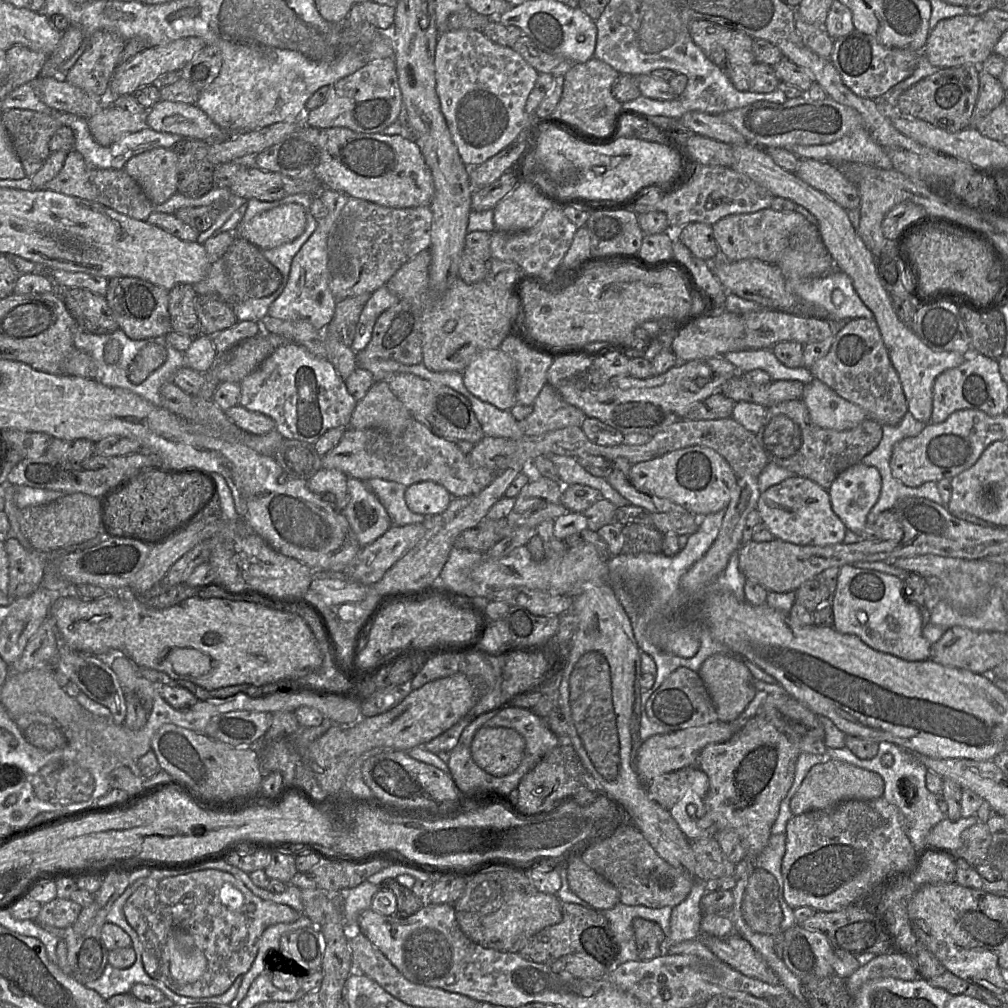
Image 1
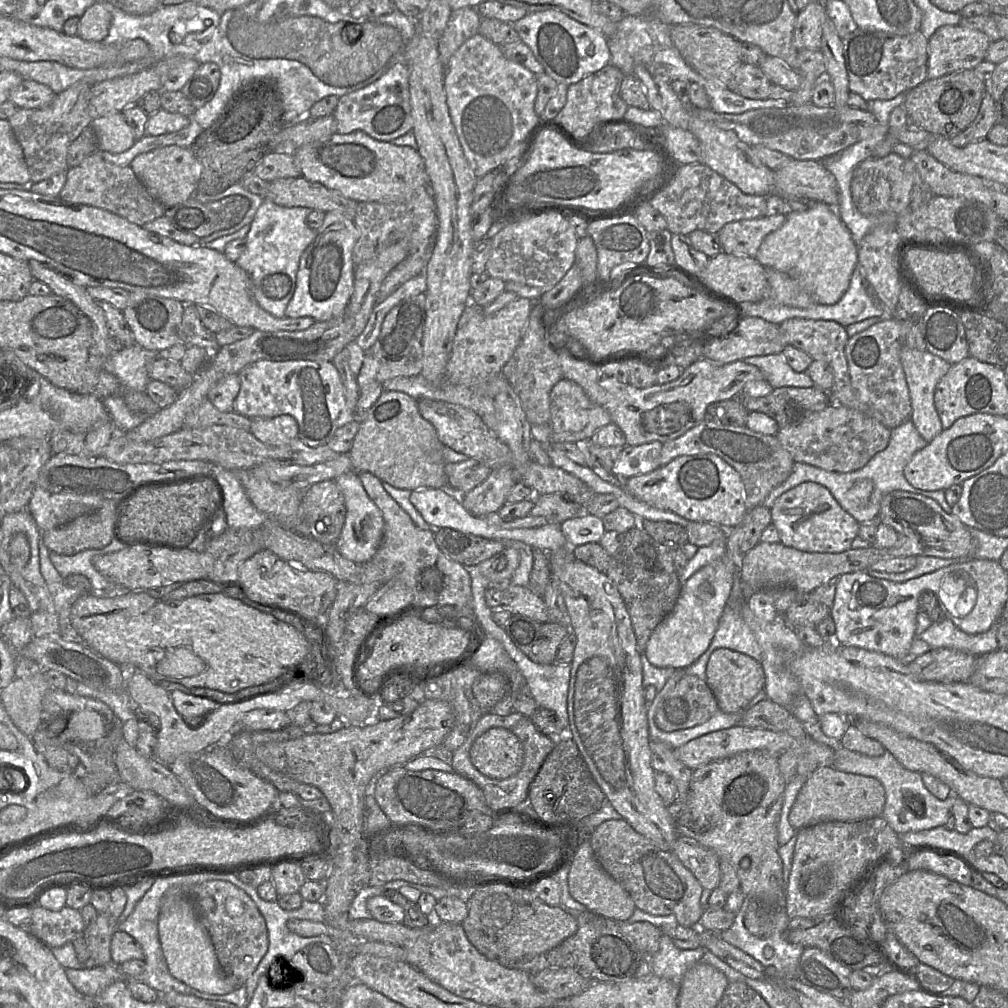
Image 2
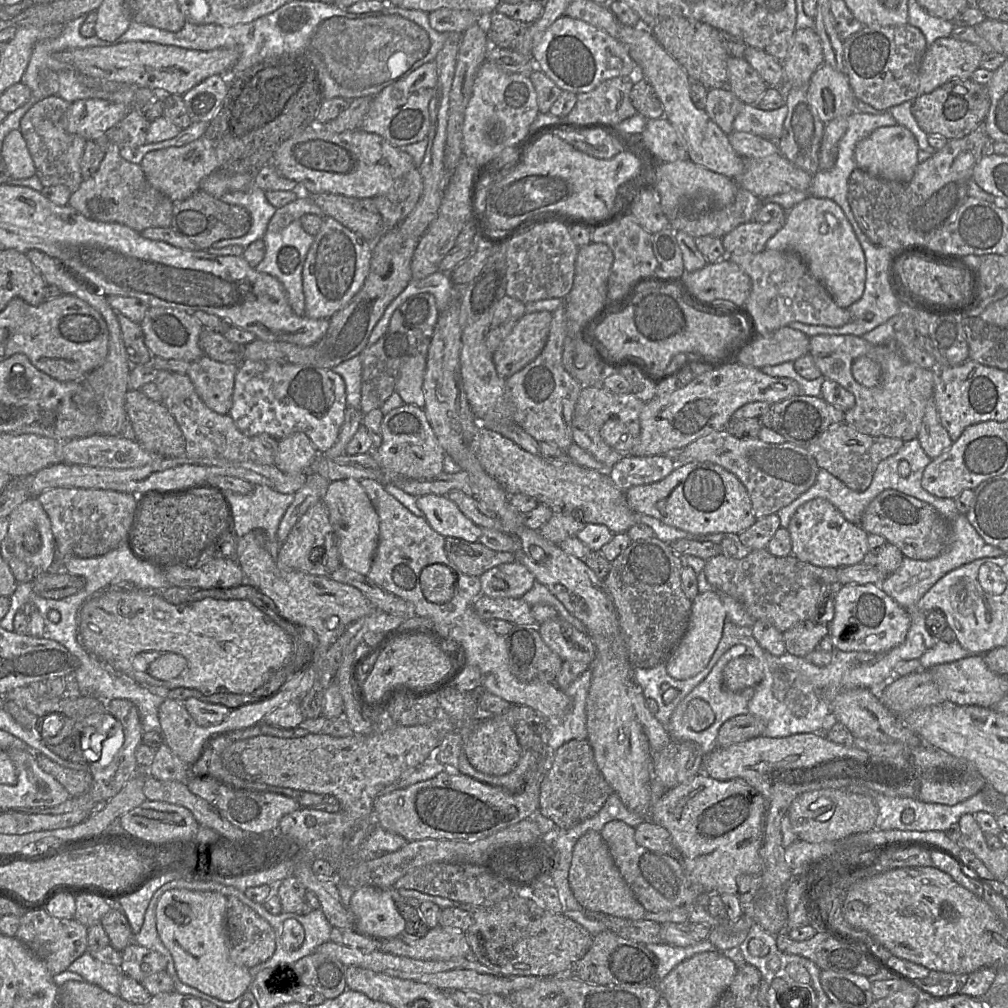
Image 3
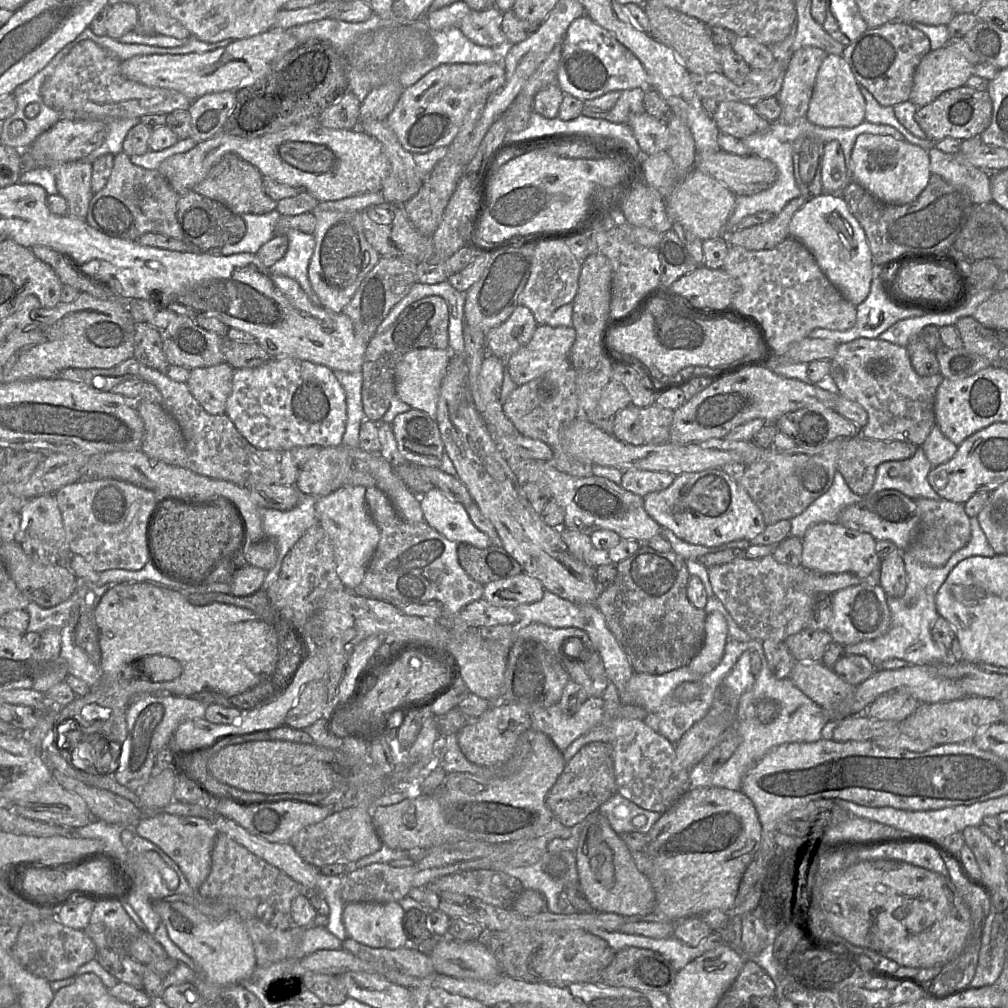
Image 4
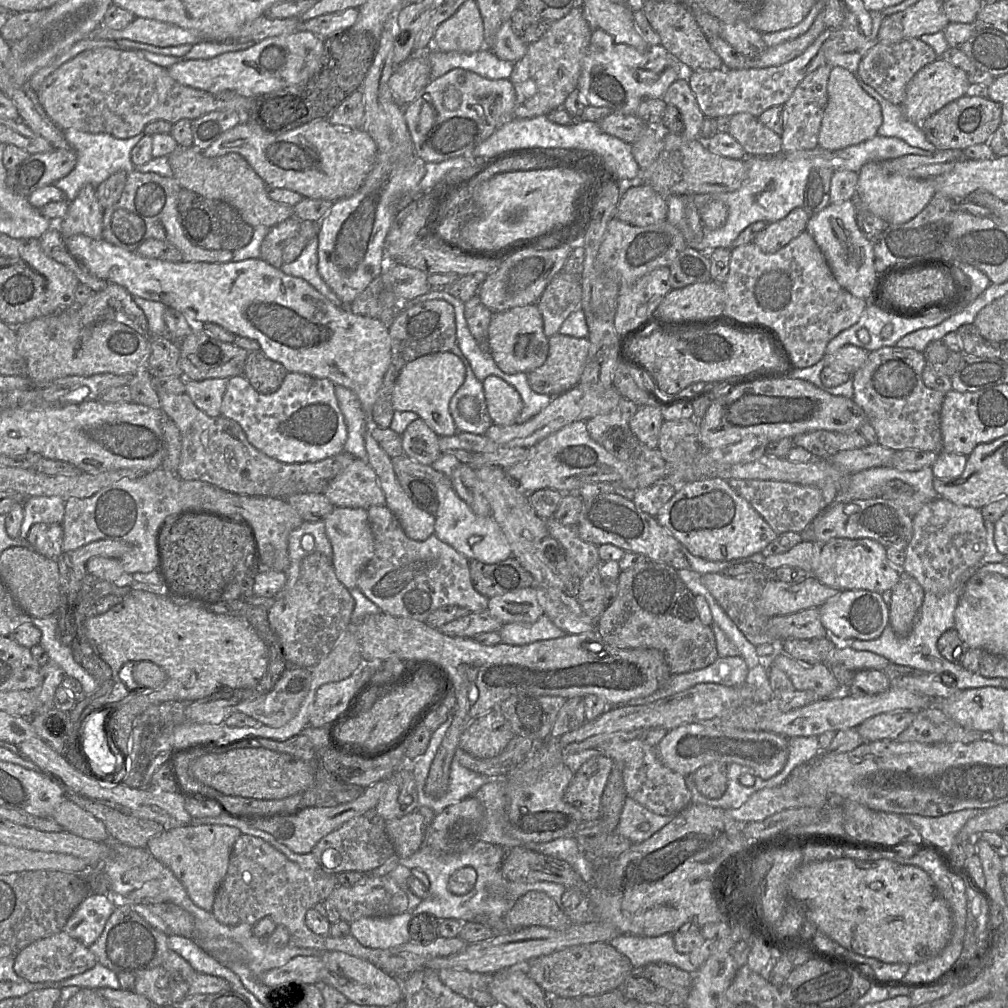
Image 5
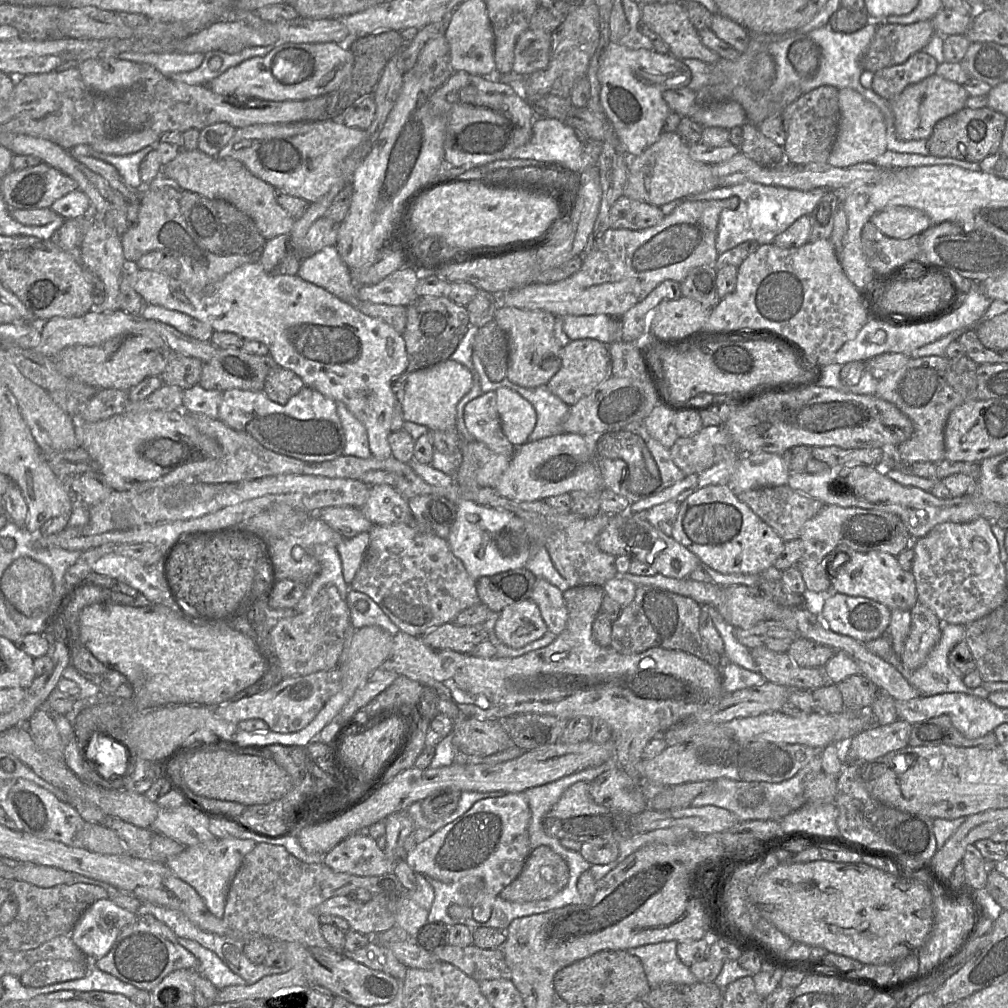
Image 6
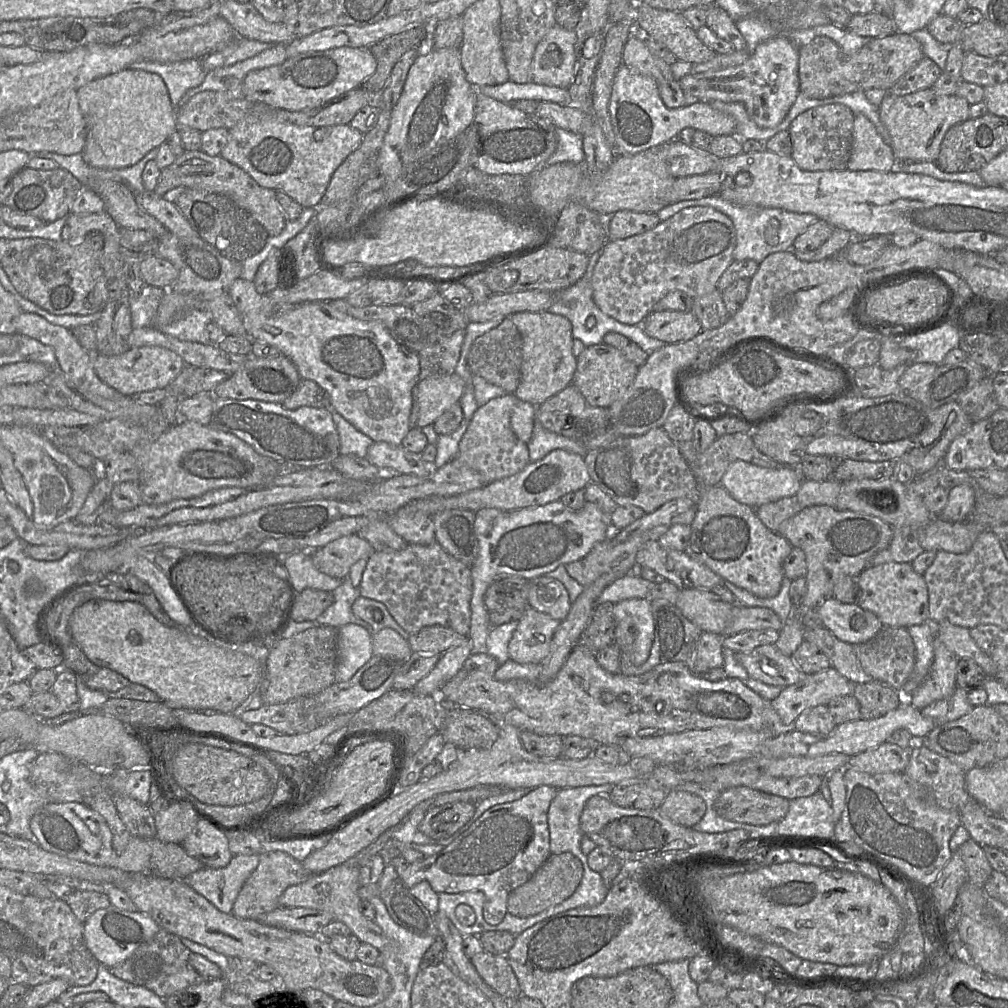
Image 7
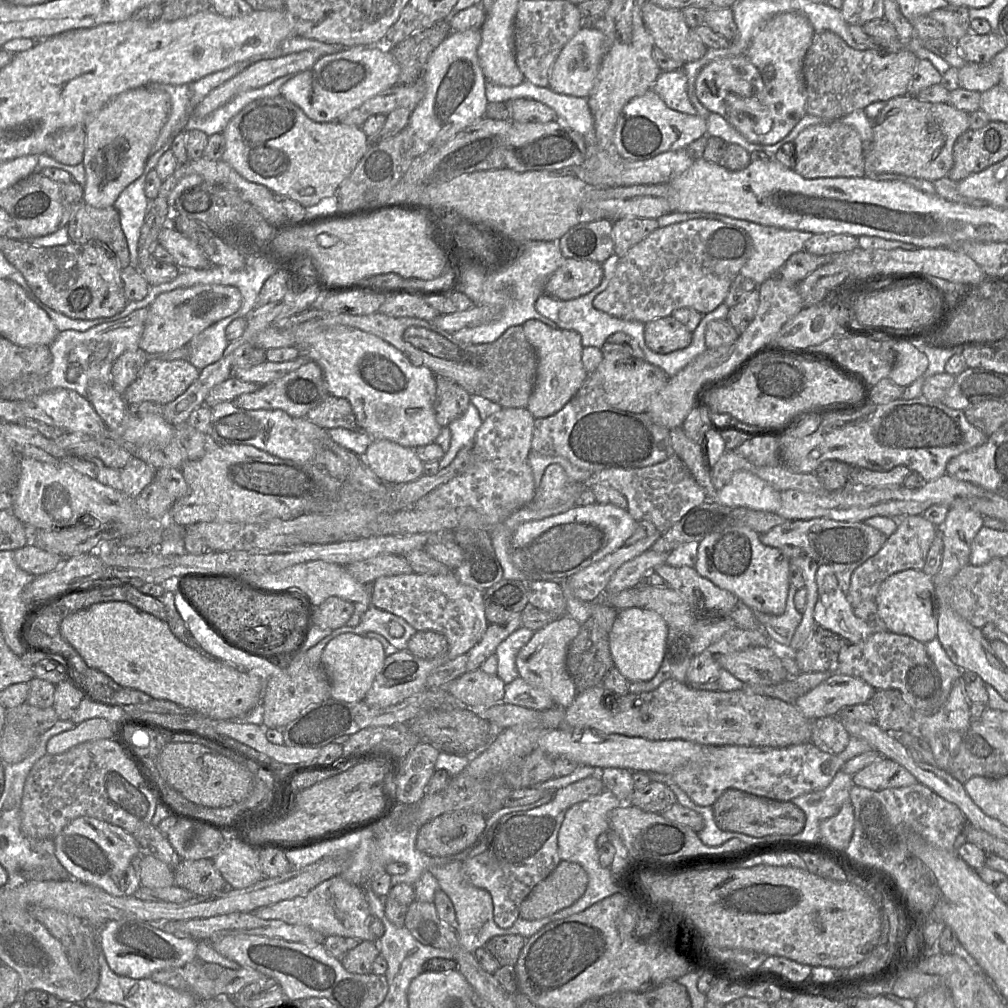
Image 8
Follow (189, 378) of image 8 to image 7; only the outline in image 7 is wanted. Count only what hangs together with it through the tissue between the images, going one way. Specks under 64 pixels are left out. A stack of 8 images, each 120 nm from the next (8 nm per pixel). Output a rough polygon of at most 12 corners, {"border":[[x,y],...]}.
{"border":[[130,347],[92,357],[126,396],[168,388],[186,366],[174,351]]}

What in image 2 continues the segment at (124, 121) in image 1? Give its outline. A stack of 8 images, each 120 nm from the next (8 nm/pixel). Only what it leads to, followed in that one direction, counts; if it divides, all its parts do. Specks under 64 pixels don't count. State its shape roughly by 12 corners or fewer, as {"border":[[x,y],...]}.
{"border":[[121,112],[95,118],[100,152],[122,153],[136,141]]}

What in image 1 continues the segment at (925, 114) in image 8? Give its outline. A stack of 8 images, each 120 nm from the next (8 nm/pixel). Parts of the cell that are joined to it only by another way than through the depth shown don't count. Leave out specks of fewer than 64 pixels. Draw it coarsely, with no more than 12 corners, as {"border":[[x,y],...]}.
{"border":[[981,15],[940,20],[924,53],[939,69],[981,65],[1002,33]]}

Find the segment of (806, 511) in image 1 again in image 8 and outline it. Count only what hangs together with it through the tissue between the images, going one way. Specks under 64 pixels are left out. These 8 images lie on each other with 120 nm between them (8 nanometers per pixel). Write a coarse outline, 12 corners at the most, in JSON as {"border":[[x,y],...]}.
{"border":[[889,576],[874,602],[888,631],[937,637],[933,577]]}

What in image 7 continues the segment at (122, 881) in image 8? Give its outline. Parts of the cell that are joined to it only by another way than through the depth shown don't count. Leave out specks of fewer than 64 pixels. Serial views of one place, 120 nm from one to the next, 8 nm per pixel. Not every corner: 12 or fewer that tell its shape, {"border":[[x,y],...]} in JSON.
{"border":[[83,803],[46,804],[32,816],[47,852],[115,867],[111,829]]}

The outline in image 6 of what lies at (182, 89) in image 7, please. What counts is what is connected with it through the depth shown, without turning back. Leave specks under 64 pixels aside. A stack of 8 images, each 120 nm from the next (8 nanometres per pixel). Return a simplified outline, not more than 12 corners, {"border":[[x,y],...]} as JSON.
{"border":[[124,52],[117,58],[151,65],[164,76],[199,68],[204,54]]}

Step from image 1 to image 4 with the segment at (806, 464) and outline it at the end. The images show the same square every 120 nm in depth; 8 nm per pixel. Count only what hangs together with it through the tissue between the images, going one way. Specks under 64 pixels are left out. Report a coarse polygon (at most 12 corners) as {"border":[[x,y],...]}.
{"border":[[845,439],[837,471],[858,495],[867,494],[877,467],[911,458],[916,445]]}

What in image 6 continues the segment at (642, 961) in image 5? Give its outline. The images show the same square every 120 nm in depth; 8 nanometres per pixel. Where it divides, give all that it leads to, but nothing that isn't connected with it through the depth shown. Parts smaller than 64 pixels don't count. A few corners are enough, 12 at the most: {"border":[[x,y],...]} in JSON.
{"border":[[676,941],[628,950],[642,962],[651,988],[697,982]]}

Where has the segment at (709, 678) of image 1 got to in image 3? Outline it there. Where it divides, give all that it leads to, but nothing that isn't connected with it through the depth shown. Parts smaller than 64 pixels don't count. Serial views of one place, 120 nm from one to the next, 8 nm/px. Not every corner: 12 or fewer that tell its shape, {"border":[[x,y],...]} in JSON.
{"border":[[752,654],[735,658],[723,670],[731,691],[756,687],[764,678]]}

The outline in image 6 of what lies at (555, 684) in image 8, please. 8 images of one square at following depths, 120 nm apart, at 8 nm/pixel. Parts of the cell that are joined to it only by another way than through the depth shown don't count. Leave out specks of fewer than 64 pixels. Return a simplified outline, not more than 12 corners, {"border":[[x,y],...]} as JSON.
{"border":[[505,607],[495,636],[522,648],[548,631],[539,607]]}

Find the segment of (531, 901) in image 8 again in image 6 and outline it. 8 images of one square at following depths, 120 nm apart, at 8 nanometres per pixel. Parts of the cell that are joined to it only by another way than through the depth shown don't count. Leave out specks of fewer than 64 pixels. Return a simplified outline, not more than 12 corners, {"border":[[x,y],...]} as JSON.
{"border":[[532,849],[519,876],[500,893],[540,901],[567,885],[567,862]]}

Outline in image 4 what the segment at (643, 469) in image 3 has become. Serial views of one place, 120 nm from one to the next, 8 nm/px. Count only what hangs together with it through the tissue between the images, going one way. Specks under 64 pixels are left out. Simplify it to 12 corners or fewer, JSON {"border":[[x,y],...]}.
{"border":[[629,469],[620,486],[640,497],[667,489],[675,476]]}

